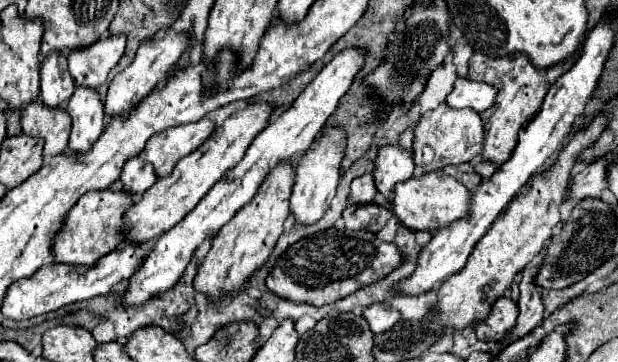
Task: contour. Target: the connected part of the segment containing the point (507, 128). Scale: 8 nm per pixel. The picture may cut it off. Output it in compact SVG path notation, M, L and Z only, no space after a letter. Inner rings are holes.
M578 53L574 57L570 57L568 61L560 63L558 67L550 67L548 71L538 71L530 63L530 59L526 55L510 55L510 57L502 57L502 59L490 59L490 57L484 57L484 55L474 55L470 59L470 75L468 75L468 79L486 81L486 83L500 89L494 107L490 107L488 111L482 113L482 121L484 121L482 159L484 161L492 161L496 165L502 165L502 163L506 163L510 159L510 155L512 155L512 151L516 147L520 127L526 121L530 121L536 115L536 111L540 111L544 95L548 93L552 83L562 73L566 73L576 59L578 59ZM486 131L488 131L488 139L486 139Z

